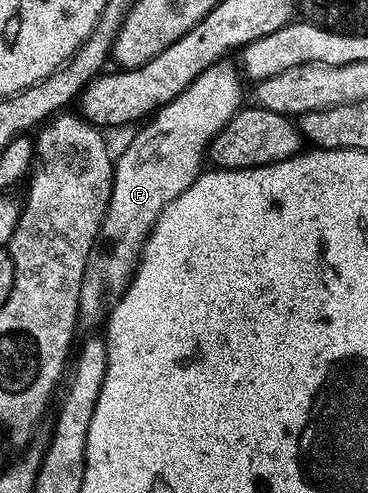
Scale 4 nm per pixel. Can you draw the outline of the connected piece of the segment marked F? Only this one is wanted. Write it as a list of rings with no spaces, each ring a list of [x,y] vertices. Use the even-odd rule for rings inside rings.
[[[215,63],[194,79],[182,95],[178,95],[170,103],[166,103],[155,113],[151,114],[149,125],[141,124],[132,142],[121,151],[120,157],[115,158],[114,172],[112,174],[112,194],[108,204],[108,212],[104,215],[102,226],[103,240],[108,240],[106,249],[97,248],[88,259],[88,266],[82,275],[82,291],[78,295],[79,324],[96,325],[105,320],[111,314],[112,309],[120,302],[120,297],[128,289],[128,282],[132,280],[132,274],[138,264],[138,258],[143,250],[145,240],[151,233],[154,223],[160,217],[160,213],[186,187],[196,182],[202,173],[200,164],[205,164],[208,144],[230,123],[230,119],[241,108],[240,79],[241,74],[225,63]]]

